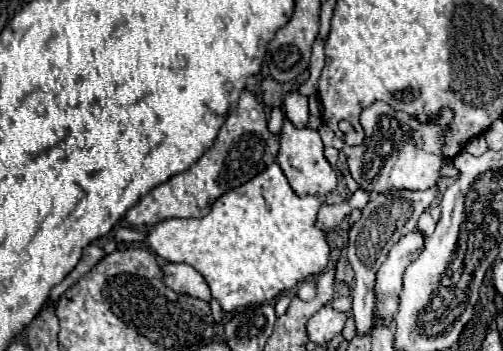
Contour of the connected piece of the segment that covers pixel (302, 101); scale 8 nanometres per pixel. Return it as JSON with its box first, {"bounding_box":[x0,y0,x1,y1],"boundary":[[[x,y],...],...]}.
{"bounding_box":[283,91,309,129],"boundary":[[[297,91],[289,93],[283,101],[283,109],[285,109],[285,115],[289,117],[289,121],[297,127],[297,129],[303,129],[307,127],[309,123],[309,107],[307,107],[307,97],[299,95]]]}

